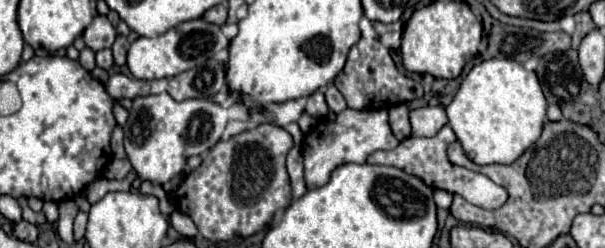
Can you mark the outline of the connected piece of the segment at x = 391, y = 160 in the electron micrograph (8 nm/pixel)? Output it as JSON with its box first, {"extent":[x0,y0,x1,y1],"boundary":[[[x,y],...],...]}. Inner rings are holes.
{"extent":[367,124,507,210],"boundary":[[[445,124],[435,136],[431,138],[417,138],[417,136],[409,136],[405,138],[397,148],[393,150],[379,150],[379,152],[373,152],[367,162],[369,164],[385,164],[385,166],[395,166],[395,168],[401,168],[405,170],[407,174],[415,174],[419,176],[427,186],[431,188],[441,188],[441,190],[447,190],[451,194],[461,194],[467,202],[479,206],[479,208],[485,208],[485,210],[495,210],[495,208],[501,208],[505,202],[507,202],[507,190],[499,184],[495,184],[493,180],[489,180],[487,176],[479,174],[479,172],[473,172],[473,170],[467,170],[467,168],[459,168],[455,164],[449,164],[447,160],[447,146],[455,142],[455,132],[451,130],[449,124]]]}

